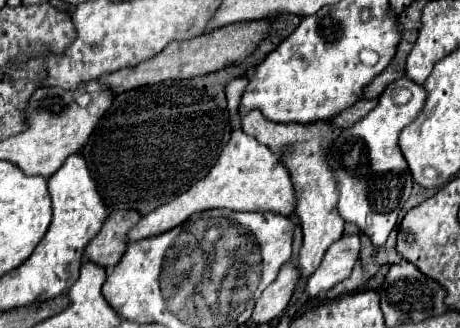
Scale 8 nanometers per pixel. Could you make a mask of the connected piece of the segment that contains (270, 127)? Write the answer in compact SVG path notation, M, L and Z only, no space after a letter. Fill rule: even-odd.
M259 110L241 114L241 126L247 134L253 134L261 144L269 146L271 150L287 148L283 154L283 162L287 164L297 190L295 214L299 216L303 228L303 246L299 252L299 264L301 264L301 282L305 282L321 264L327 248L343 236L345 222L337 212L337 200L339 200L337 180L323 152L323 140L327 150L327 146L337 138L337 134L341 134L341 128L325 120L313 124L277 124L267 120Z

